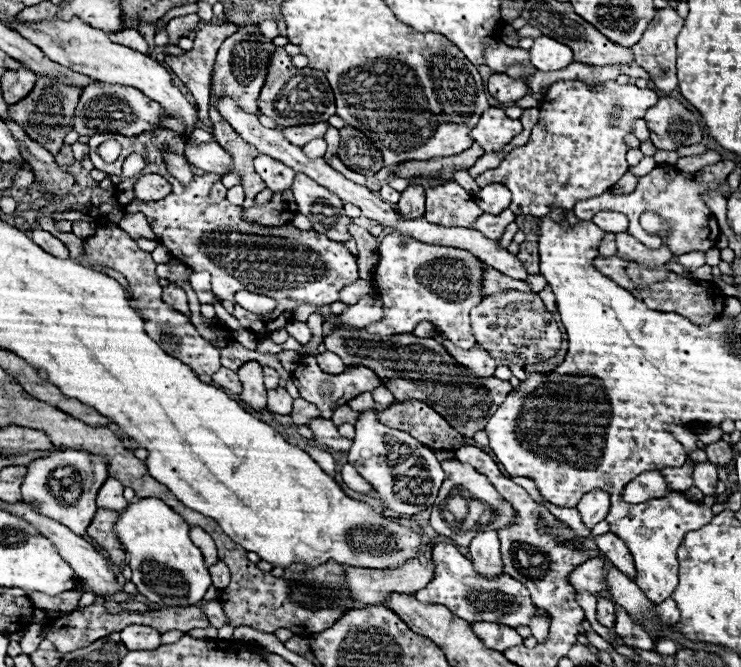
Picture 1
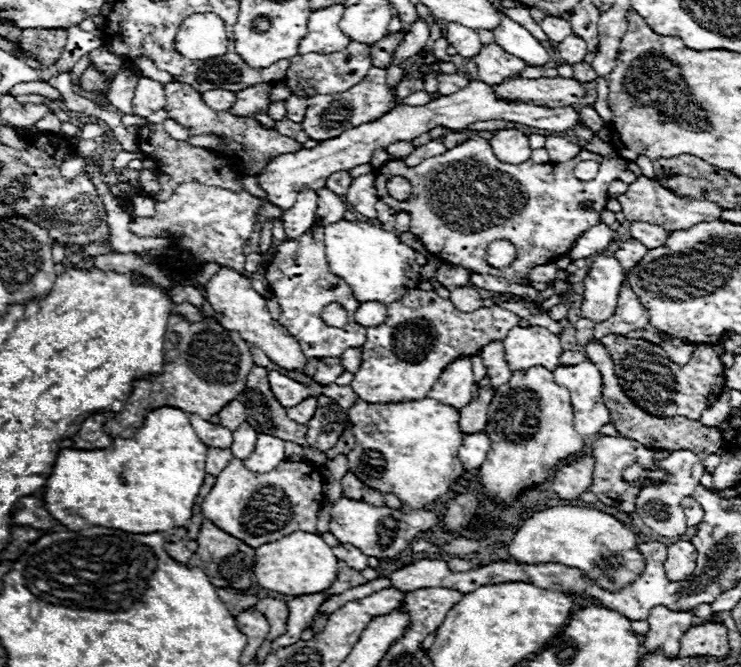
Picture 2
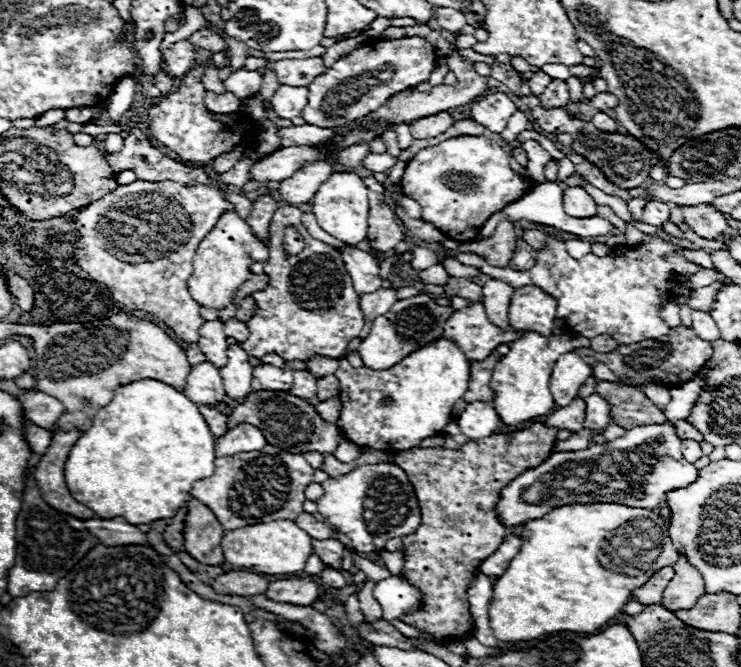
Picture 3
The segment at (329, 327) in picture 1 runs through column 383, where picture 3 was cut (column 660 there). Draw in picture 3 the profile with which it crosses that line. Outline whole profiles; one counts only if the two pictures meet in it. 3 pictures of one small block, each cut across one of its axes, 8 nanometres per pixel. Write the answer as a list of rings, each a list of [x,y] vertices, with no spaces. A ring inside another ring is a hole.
[[[668,300],[668,304],[664,304],[664,308],[660,308],[660,318],[662,318],[670,328],[680,326],[680,306],[678,306],[674,300]]]

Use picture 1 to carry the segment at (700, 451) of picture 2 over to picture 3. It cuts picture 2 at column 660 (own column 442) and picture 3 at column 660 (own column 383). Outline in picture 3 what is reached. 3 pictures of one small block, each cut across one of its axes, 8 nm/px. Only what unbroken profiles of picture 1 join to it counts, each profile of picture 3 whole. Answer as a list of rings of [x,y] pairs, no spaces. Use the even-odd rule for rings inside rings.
[[[600,382],[596,392],[610,402],[612,422],[630,430],[634,426],[644,424],[662,424],[666,422],[662,410],[652,404],[640,390],[616,384],[616,382]]]

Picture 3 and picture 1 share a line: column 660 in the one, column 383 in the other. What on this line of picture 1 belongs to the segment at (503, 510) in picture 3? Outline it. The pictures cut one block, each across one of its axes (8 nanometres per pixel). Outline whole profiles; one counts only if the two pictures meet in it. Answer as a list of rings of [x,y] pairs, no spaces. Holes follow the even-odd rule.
[[[368,408],[358,414],[356,438],[348,450],[348,464],[352,464],[362,478],[366,478],[374,490],[380,494],[380,500],[400,514],[418,514],[428,510],[444,480],[444,472],[436,458],[436,452],[418,444],[410,434],[390,430],[378,420],[378,408]]]

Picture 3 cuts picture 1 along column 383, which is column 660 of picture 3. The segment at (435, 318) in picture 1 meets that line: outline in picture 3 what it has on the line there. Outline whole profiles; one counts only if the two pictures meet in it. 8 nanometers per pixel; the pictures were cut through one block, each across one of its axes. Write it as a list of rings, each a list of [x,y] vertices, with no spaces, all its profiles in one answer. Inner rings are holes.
[[[548,238],[548,244],[544,244],[544,248],[538,250],[536,264],[524,272],[512,270],[510,266],[504,268],[490,266],[482,256],[472,252],[456,252],[454,258],[466,266],[478,268],[482,274],[508,282],[514,288],[526,284],[542,288],[544,292],[548,292],[558,300],[556,316],[562,318],[572,332],[584,338],[610,334],[620,344],[636,344],[648,338],[664,336],[662,330],[666,332],[668,326],[664,324],[664,320],[660,320],[658,306],[668,300],[670,292],[668,282],[678,272],[694,274],[700,268],[684,260],[682,256],[676,256],[674,250],[678,248],[682,246],[654,238],[638,246],[618,248],[604,258],[596,254],[586,254],[580,260],[574,260],[572,256],[568,256],[564,242]]]

